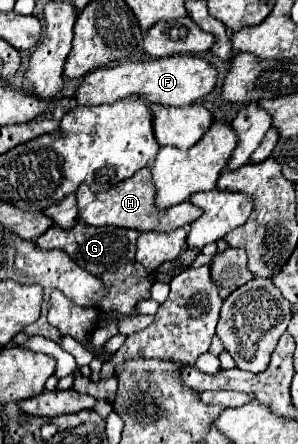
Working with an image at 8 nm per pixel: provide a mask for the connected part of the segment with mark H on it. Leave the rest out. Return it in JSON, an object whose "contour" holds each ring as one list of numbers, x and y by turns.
{"contour":[[143,168,139,170,133,178,119,182,117,186,105,190,105,192,91,192,85,184,81,184,75,192,77,196,77,208,79,208,79,218,89,224,89,226,119,226,119,228,135,228,139,232,145,232,143,228,147,228,149,232,171,232,179,226,191,224,191,220,195,220,195,216,199,216,199,210,189,204,177,204,165,210,155,208,153,204,153,184,151,184,151,170]]}

